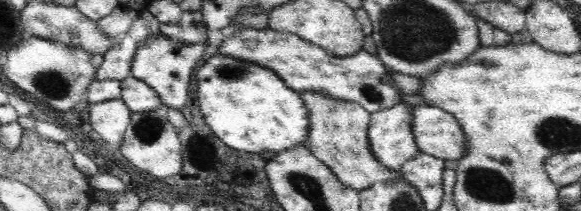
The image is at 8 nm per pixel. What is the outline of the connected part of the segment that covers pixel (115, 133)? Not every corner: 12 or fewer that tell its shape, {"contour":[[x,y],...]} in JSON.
{"contour":[[122,98],[90,104],[92,129],[123,140],[131,111]]}

